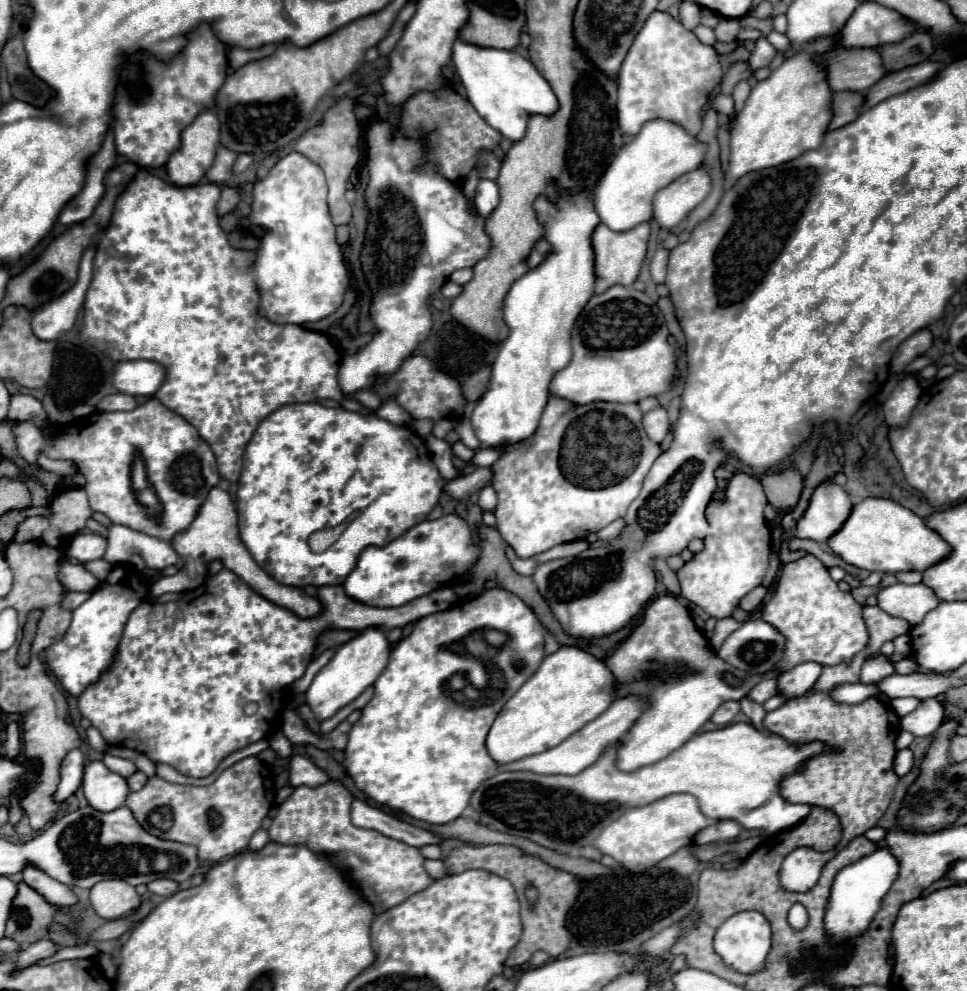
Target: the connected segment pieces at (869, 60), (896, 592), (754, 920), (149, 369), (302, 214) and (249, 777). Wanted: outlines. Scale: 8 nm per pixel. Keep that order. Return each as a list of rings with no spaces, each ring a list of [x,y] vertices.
[[[838,49],[824,59],[828,65],[828,83],[832,91],[864,91],[886,75],[882,55],[874,49]]]
[[[896,583],[878,593],[878,607],[892,617],[908,621],[910,627],[920,625],[924,615],[932,611],[938,603],[940,601],[936,599],[936,595],[924,583],[918,585]]]
[[[740,911],[726,919],[714,935],[714,951],[724,961],[726,967],[736,969],[738,973],[752,975],[764,971],[766,957],[772,949],[772,927],[770,921],[758,911]]]
[[[122,361],[114,369],[114,387],[134,397],[152,397],[164,381],[166,369],[156,361]]]
[[[294,151],[284,155],[266,179],[254,183],[250,223],[266,229],[254,263],[262,315],[276,323],[302,325],[334,313],[350,277],[336,241],[336,227],[330,223],[322,169]]]
[[[246,757],[206,787],[176,785],[154,775],[140,791],[126,797],[126,807],[150,835],[196,847],[198,863],[206,865],[244,851],[274,805],[274,799],[276,783],[272,781],[270,769],[258,757]]]

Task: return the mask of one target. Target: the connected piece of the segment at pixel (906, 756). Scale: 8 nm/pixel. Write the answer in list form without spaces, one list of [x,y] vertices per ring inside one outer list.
[[[902,749],[896,753],[896,759],[894,759],[894,773],[898,777],[904,777],[914,765],[914,757],[912,757],[912,751],[910,749]]]

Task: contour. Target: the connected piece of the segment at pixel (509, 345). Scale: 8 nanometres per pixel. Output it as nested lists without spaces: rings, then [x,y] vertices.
[[[582,193],[564,197],[556,205],[552,205],[544,197],[538,197],[534,209],[538,211],[538,219],[546,227],[546,241],[552,245],[552,253],[540,267],[530,269],[524,277],[520,277],[510,287],[504,299],[504,321],[510,327],[510,335],[496,355],[490,385],[470,417],[472,429],[482,447],[516,443],[536,431],[540,415],[546,407],[546,399],[550,395],[550,379],[554,379],[554,375],[562,367],[566,367],[566,363],[570,363],[570,331],[574,327],[574,321],[580,315],[582,307],[588,303],[590,295],[594,295],[594,255],[590,255],[590,231],[600,223],[600,219],[588,195]]]

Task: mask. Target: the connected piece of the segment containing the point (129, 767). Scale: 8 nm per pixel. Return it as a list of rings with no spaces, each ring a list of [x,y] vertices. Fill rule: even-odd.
[[[104,755],[102,759],[106,763],[106,767],[110,767],[110,771],[122,775],[122,777],[130,777],[132,773],[136,773],[136,765],[128,759],[122,759],[122,757],[114,757],[114,755]]]

